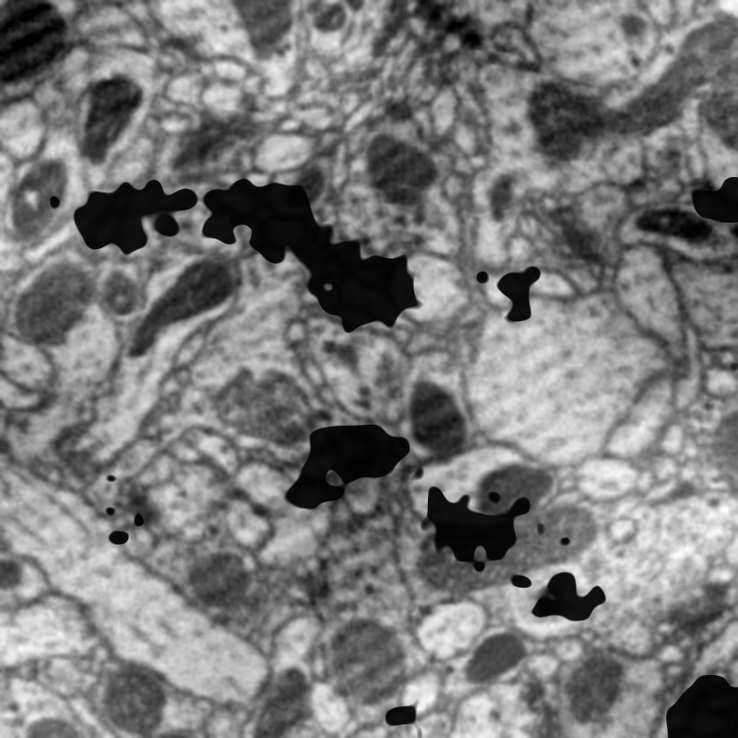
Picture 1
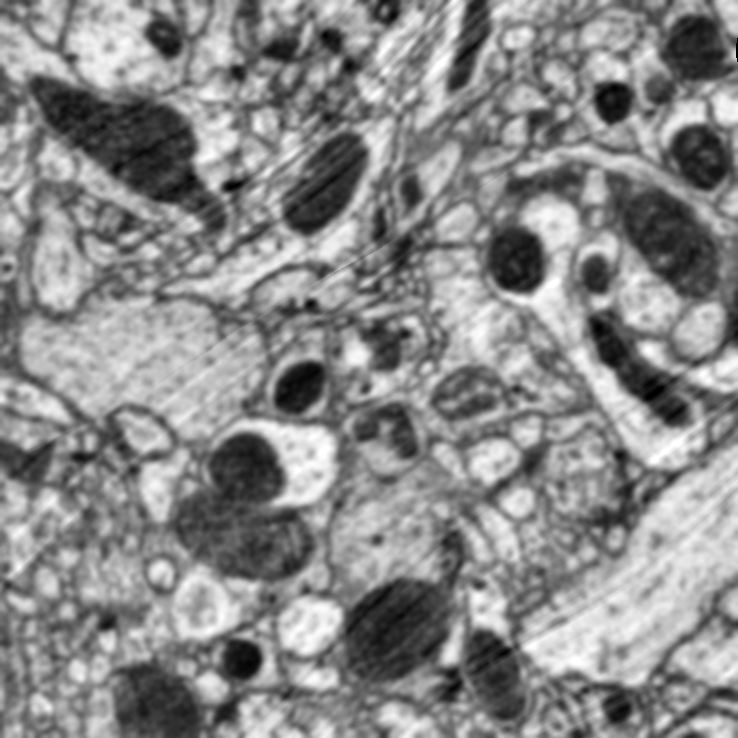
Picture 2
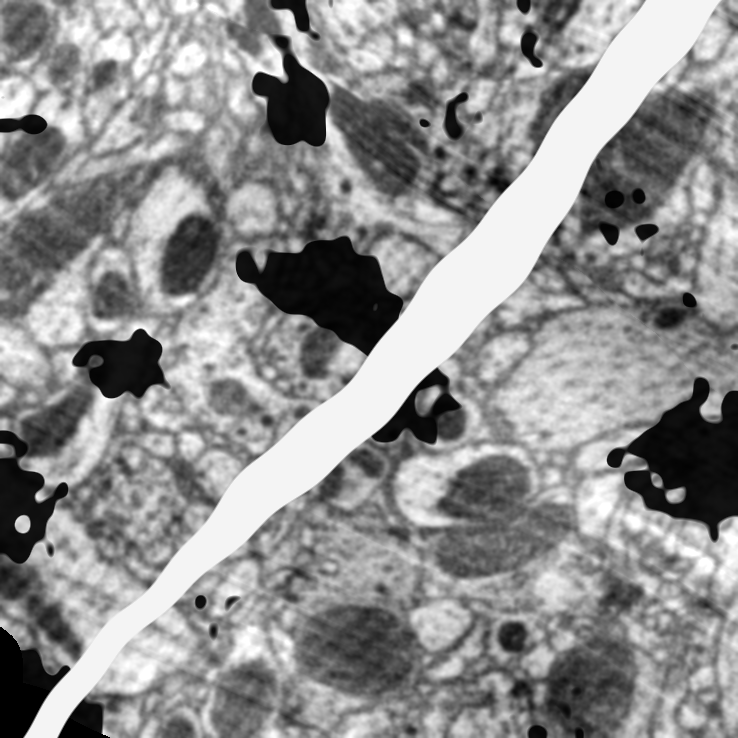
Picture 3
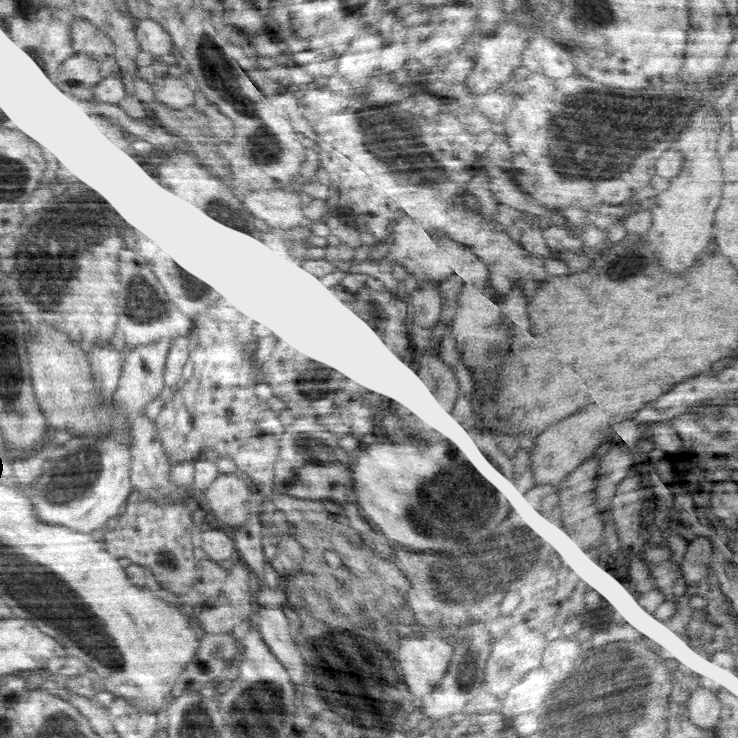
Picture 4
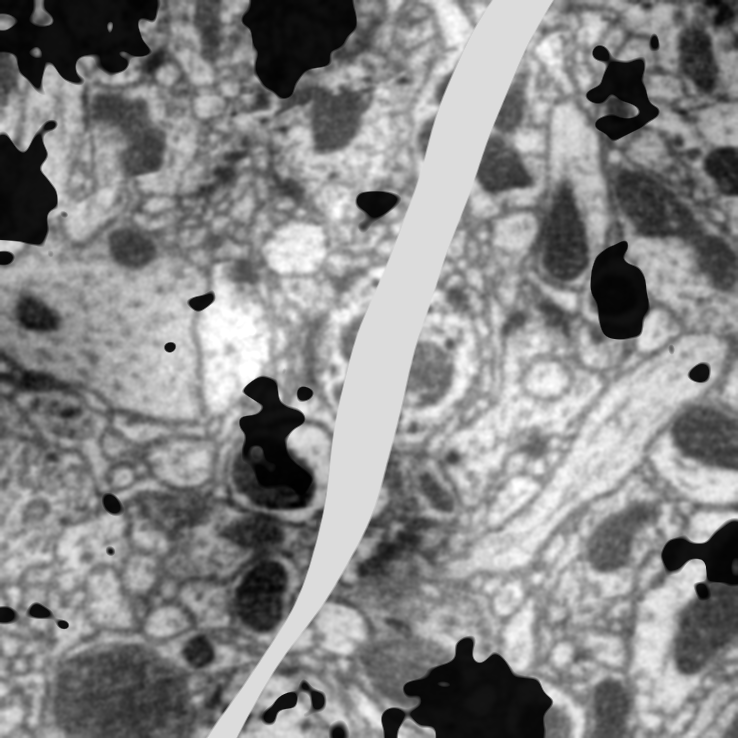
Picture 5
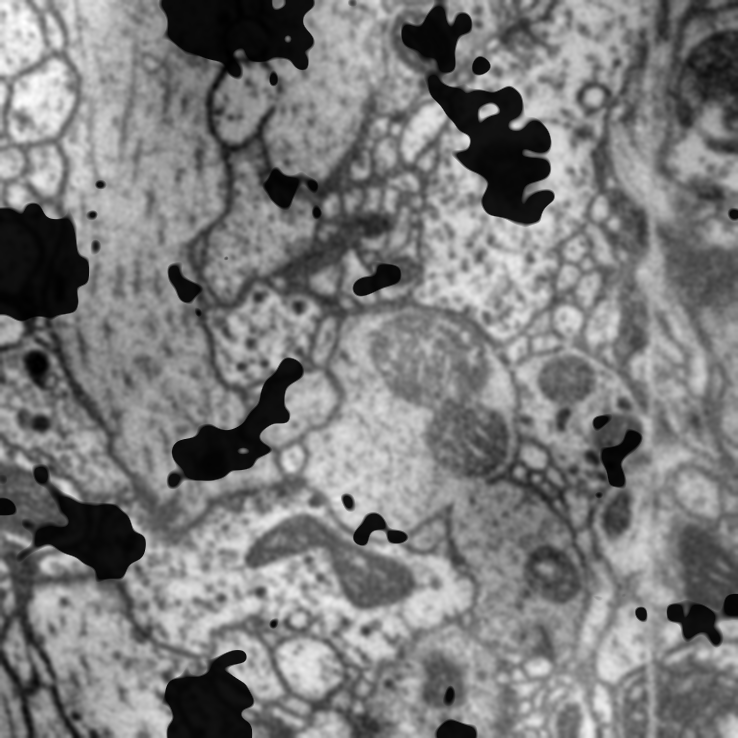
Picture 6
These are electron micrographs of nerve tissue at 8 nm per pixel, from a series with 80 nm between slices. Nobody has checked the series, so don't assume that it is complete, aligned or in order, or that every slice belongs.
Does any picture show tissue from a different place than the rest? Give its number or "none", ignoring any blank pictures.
6

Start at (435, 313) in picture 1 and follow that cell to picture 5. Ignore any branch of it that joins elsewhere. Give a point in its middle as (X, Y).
(297, 246)

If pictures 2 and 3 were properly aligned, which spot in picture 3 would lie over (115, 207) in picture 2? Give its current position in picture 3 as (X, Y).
(664, 238)

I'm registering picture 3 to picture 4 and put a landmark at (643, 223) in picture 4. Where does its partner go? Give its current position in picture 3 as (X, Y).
(684, 266)

